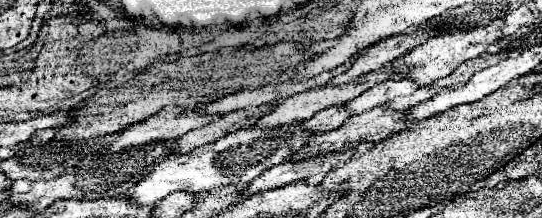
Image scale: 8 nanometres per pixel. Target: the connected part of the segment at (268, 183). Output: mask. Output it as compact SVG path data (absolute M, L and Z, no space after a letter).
M328 153L322 157L314 157L314 159L302 159L296 163L288 161L278 167L270 167L264 171L264 175L256 177L254 181L250 181L250 185L246 185L246 189L242 189L242 197L262 195L268 189L306 179L310 175L318 175L318 173L324 175L330 169L334 169L336 165L348 161L350 157L352 157L352 153Z

